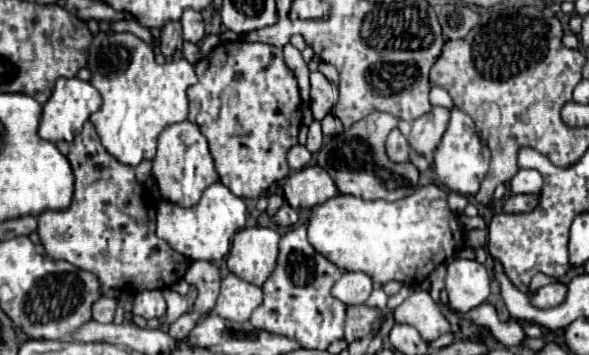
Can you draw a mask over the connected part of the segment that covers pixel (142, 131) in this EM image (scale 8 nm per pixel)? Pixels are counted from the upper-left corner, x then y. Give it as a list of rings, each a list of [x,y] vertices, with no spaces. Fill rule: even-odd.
[[[101,31],[93,37],[87,67],[93,73],[91,85],[103,95],[103,107],[91,115],[103,147],[115,159],[133,167],[143,159],[155,159],[159,133],[187,119],[189,101],[185,91],[197,83],[193,65],[185,59],[157,63],[153,49],[133,33],[105,35]]]

